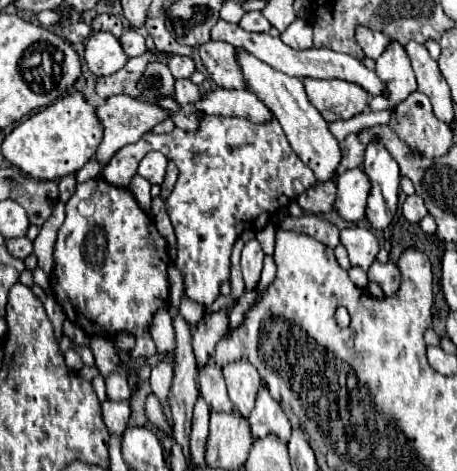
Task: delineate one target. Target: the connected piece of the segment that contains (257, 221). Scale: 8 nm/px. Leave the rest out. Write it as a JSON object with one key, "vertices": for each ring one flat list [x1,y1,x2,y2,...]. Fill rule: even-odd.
{"vertices":[[205,116,201,128,203,130,197,134,179,128,171,134,147,132,135,144,121,148,109,160,109,166,101,168,101,178,113,186,127,188,141,158,151,150,163,152,177,164,179,180,165,202,177,236,175,266,181,270,185,294,195,302,211,306,219,296,219,286,229,280,231,248,241,232,261,230,279,208,289,206,317,180,291,150,285,132,275,118,265,124,254,124,245,118]]}

